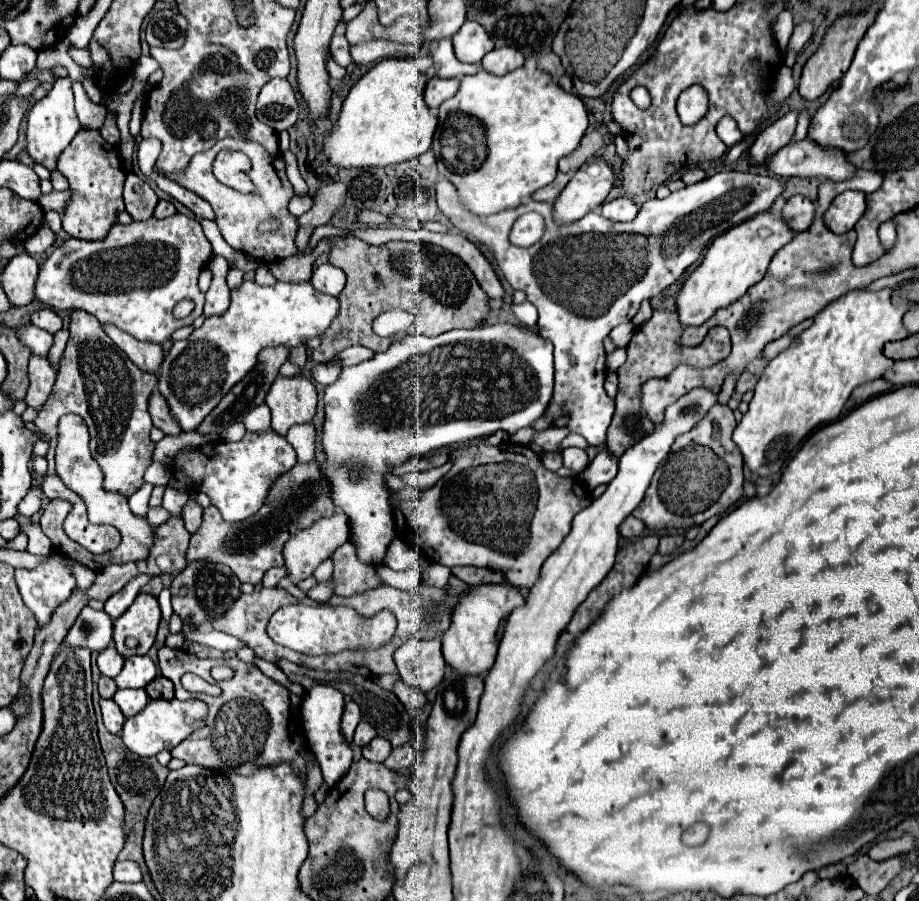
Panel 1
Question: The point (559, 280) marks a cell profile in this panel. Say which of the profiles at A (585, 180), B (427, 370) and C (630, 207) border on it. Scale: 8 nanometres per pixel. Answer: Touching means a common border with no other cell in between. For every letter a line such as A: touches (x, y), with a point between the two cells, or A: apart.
A: touches (571, 221)
B: touches (553, 372)
C: touches (617, 221)

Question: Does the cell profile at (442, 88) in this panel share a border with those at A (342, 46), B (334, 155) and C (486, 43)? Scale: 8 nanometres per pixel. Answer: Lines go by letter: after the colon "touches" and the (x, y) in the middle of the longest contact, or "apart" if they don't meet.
A: apart
B: touches (423, 96)
C: apart

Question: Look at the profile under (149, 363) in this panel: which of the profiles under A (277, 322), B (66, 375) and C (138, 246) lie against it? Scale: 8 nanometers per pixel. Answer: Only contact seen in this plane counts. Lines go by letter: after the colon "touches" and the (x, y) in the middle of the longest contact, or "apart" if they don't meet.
A: touches (162, 363)
B: touches (127, 355)
C: touches (134, 336)

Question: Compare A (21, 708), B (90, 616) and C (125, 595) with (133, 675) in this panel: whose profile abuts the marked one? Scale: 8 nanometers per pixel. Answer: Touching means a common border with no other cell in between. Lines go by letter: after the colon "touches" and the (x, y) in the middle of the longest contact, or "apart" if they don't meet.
A: apart
B: apart
C: apart

